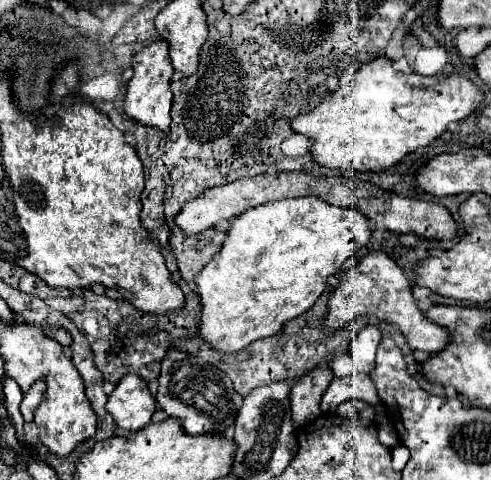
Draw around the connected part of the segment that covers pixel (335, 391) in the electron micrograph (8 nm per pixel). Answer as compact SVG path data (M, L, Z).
M353 374L353 376L345 376L345 378L333 378L327 392L321 398L321 412L329 412L333 414L335 408L345 402L345 400L365 400L369 404L379 404L379 396L375 392L375 386L371 384L371 378L367 374Z

